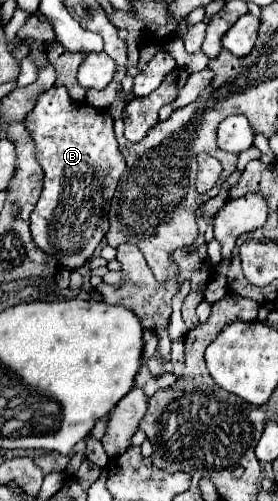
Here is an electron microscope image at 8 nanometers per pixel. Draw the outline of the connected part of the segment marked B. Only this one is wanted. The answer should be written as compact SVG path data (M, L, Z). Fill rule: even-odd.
M51 87L37 99L29 115L25 115L23 125L35 141L35 157L43 169L43 191L35 211L31 213L33 239L37 247L53 255L61 263L61 267L79 269L81 265L85 265L85 261L91 259L91 255L105 237L105 231L109 227L107 215L111 197L117 189L121 173L125 171L125 159L119 153L113 133L113 117L109 115L109 111L97 111L91 109L87 103L69 99L65 87Z

